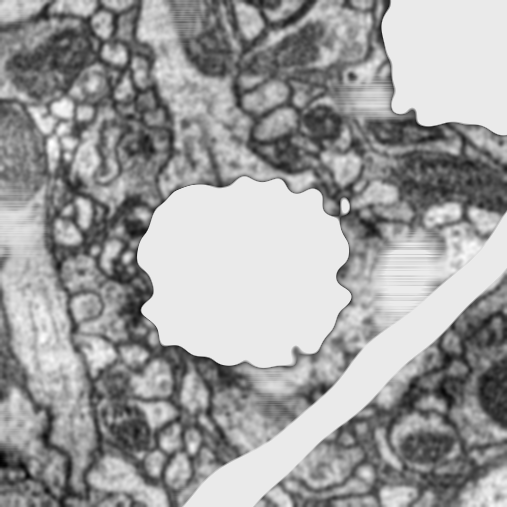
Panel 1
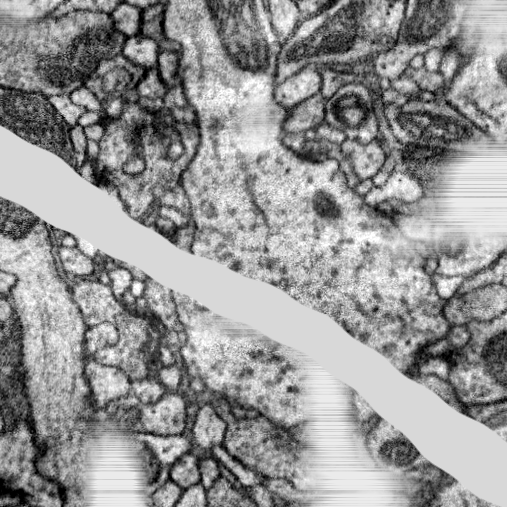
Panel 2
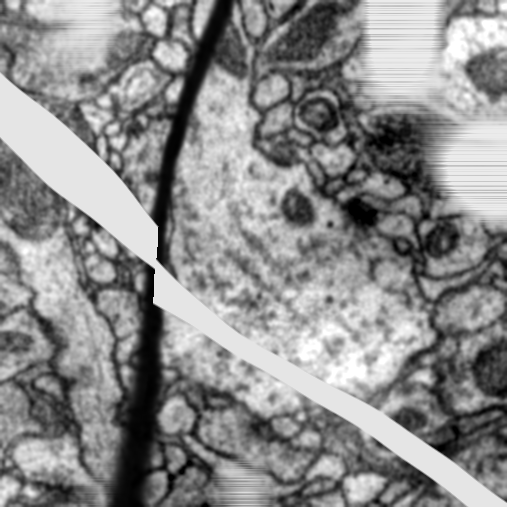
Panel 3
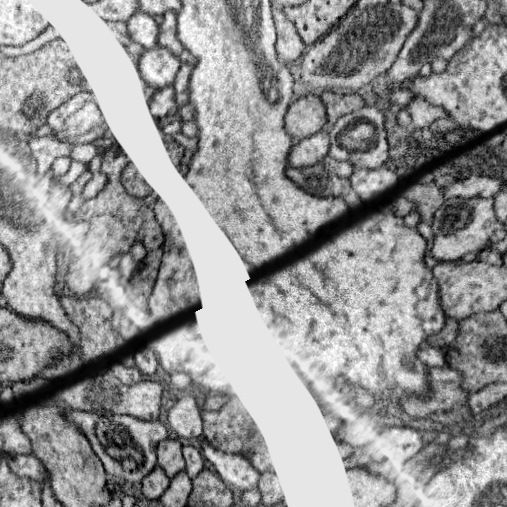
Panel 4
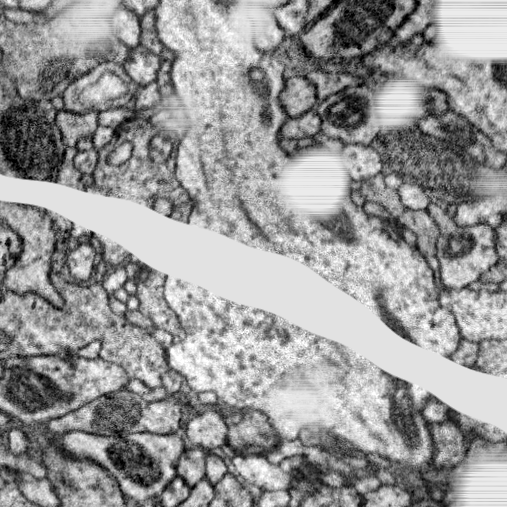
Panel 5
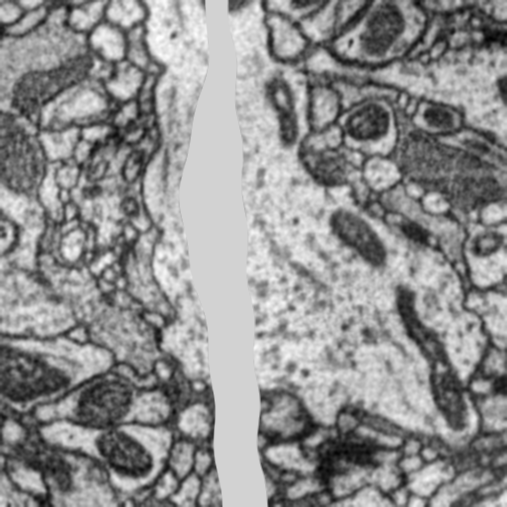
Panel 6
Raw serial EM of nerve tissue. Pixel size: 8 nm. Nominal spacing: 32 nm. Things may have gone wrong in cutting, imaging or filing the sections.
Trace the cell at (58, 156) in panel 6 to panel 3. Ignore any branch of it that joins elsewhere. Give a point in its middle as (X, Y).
(92, 114)

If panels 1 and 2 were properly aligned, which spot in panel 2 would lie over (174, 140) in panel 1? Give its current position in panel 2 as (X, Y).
(202, 137)

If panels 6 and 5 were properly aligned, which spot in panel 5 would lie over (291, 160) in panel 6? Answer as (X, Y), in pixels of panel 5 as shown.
(269, 145)

